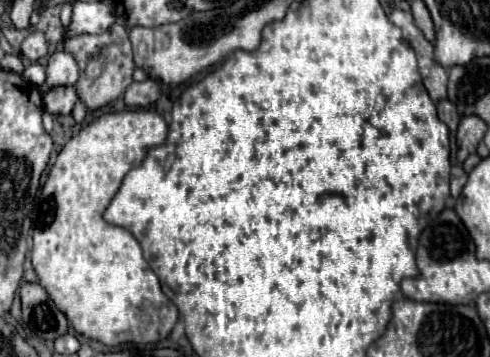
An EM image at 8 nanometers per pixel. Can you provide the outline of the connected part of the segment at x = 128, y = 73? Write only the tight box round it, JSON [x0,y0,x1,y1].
[65,23,135,109]

